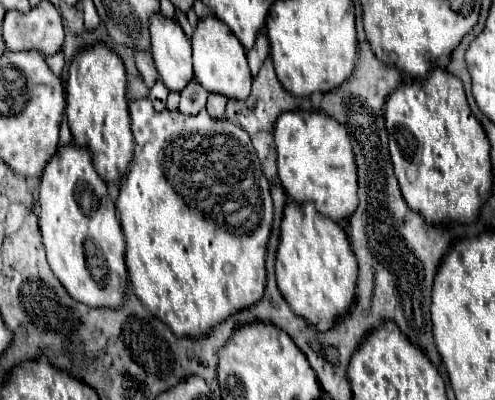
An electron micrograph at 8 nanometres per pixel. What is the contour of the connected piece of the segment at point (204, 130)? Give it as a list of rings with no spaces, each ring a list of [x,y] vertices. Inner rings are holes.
[[[148,98],[130,102],[130,120],[132,120],[132,134],[134,134],[134,160],[130,164],[128,176],[120,184],[120,196],[116,202],[116,210],[120,210],[120,222],[126,236],[126,266],[130,274],[130,282],[134,286],[136,296],[144,302],[144,306],[156,314],[164,324],[170,326],[174,334],[188,336],[188,338],[200,338],[208,334],[214,326],[224,322],[230,314],[250,308],[256,304],[266,290],[266,246],[272,230],[272,196],[270,196],[270,184],[262,172],[262,166],[258,162],[256,150],[250,142],[250,136],[244,128],[228,122],[228,120],[212,120],[206,110],[202,110],[198,116],[184,116],[182,112],[170,112],[162,110],[156,112],[152,108],[152,102]]]

